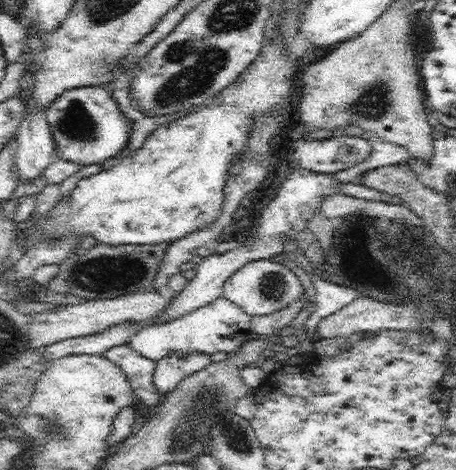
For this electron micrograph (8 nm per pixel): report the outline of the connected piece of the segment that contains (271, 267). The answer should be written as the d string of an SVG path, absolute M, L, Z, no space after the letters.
M260 257L240 265L224 282L223 298L238 304L249 316L262 317L292 307L303 299L304 291L299 278L288 267L276 264L270 258Z

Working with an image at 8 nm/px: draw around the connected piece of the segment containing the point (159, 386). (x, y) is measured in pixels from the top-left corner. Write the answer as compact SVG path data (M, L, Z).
M198 355L183 360L169 357L157 361L152 375L152 384L156 392L163 397L164 394L172 392L183 378L209 362L208 357L198 357Z

